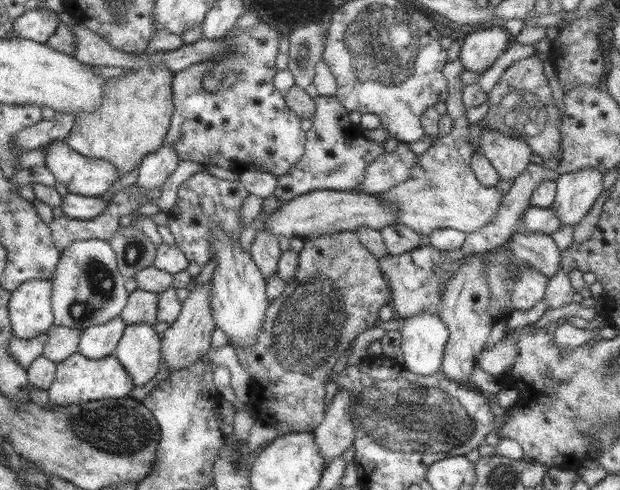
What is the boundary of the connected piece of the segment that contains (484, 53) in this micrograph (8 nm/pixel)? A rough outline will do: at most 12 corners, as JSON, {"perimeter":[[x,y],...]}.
{"perimeter":[[498,26],[468,34],[458,60],[483,73],[503,54],[507,35]]}

